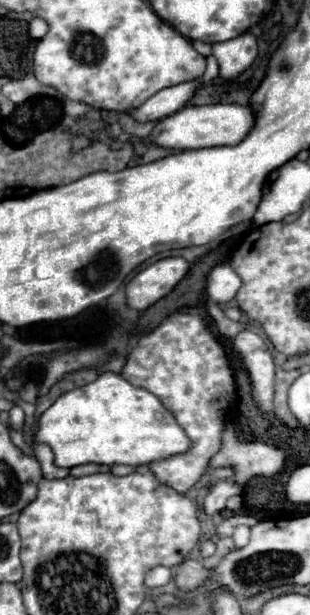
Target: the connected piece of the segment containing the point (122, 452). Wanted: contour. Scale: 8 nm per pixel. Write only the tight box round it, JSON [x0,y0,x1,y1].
[34,372,188,468]

